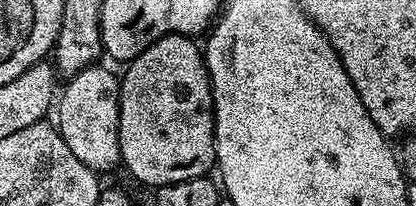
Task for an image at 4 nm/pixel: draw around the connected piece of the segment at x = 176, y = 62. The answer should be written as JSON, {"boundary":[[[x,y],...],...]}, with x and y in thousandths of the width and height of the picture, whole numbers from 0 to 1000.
{"boundary":[[[404,165],[377,189],[361,223],[346,233],[334,267],[308,301],[300,325],[303,364],[296,354],[288,379],[288,432],[284,481],[288,485],[288,738],[293,743],[291,801],[303,806],[303,825],[332,883],[344,883],[351,903],[387,913],[416,883],[440,883],[454,864],[481,864],[498,840],[495,820],[507,820],[517,782],[514,757],[514,490],[510,485],[510,437],[505,427],[505,374],[495,325],[490,243],[476,223],[464,180],[452,165]]]}

